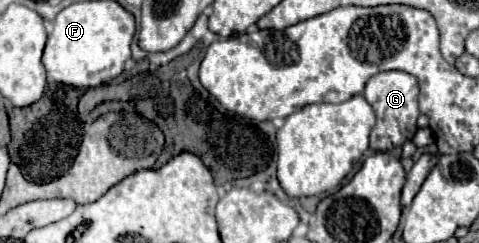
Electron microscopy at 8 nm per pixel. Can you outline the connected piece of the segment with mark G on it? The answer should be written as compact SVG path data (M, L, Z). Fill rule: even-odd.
M384 71L368 79L364 88L364 99L372 105L376 113L376 125L370 135L370 149L390 151L394 147L410 141L418 129L418 81L404 71Z

